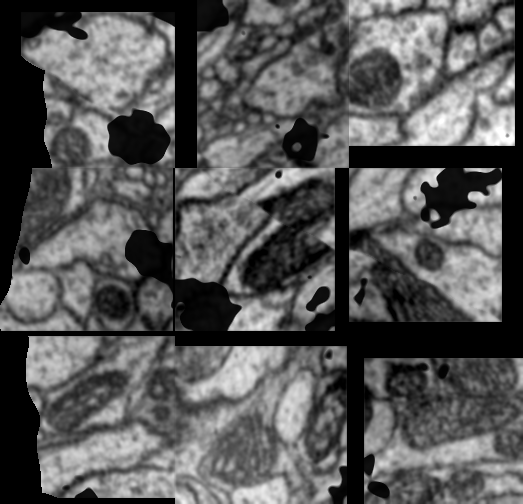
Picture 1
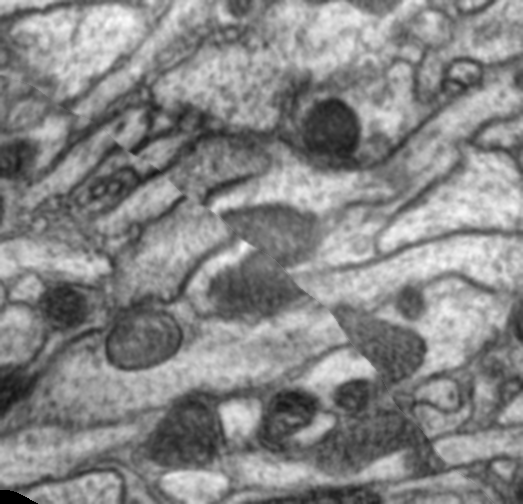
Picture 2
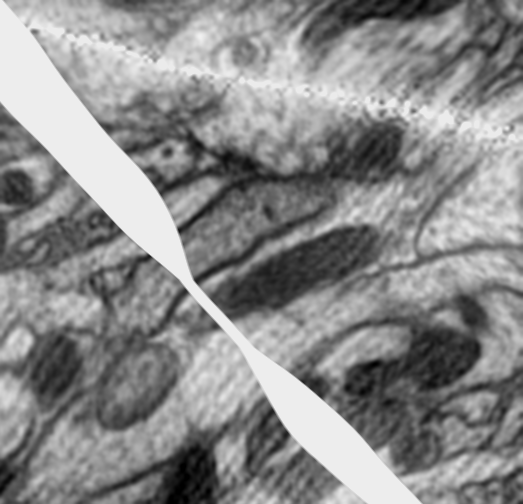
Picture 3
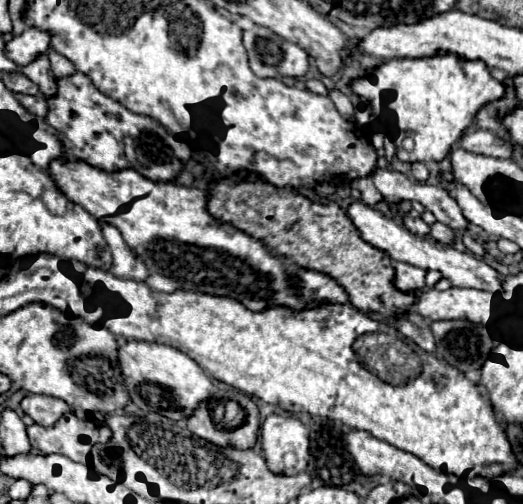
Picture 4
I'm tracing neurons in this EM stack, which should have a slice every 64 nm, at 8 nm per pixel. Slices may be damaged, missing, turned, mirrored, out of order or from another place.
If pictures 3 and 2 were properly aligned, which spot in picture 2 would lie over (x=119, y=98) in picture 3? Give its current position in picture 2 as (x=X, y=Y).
(x=99, y=66)

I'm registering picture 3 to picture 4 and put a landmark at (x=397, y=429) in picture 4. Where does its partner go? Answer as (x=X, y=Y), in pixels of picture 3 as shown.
(x=124, y=468)

